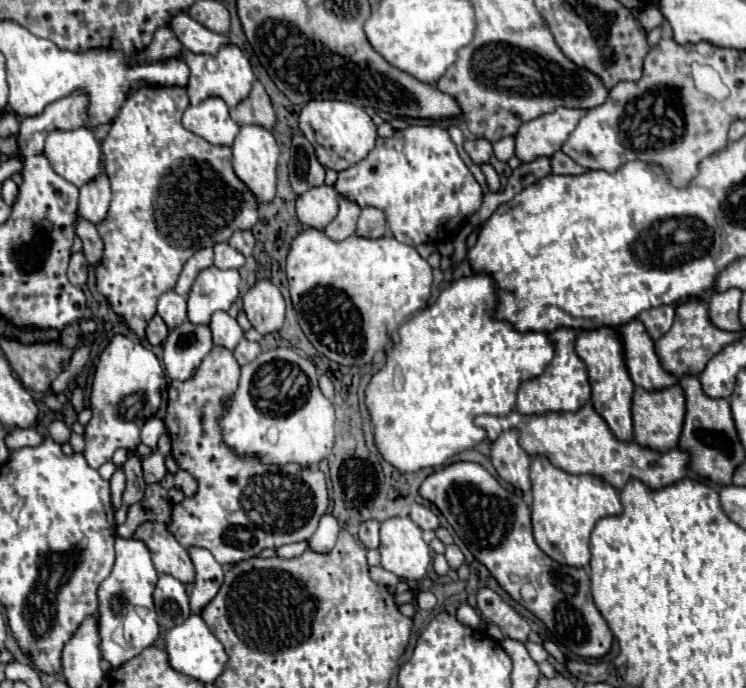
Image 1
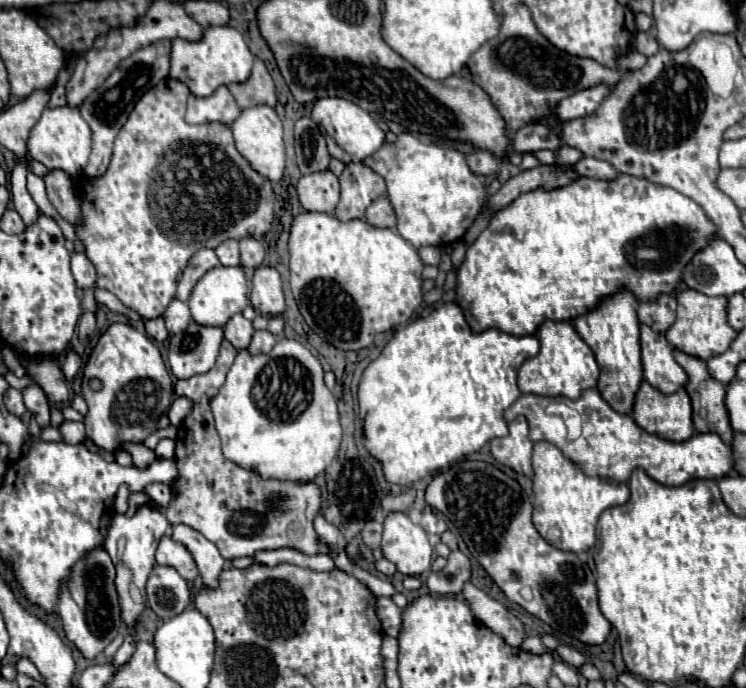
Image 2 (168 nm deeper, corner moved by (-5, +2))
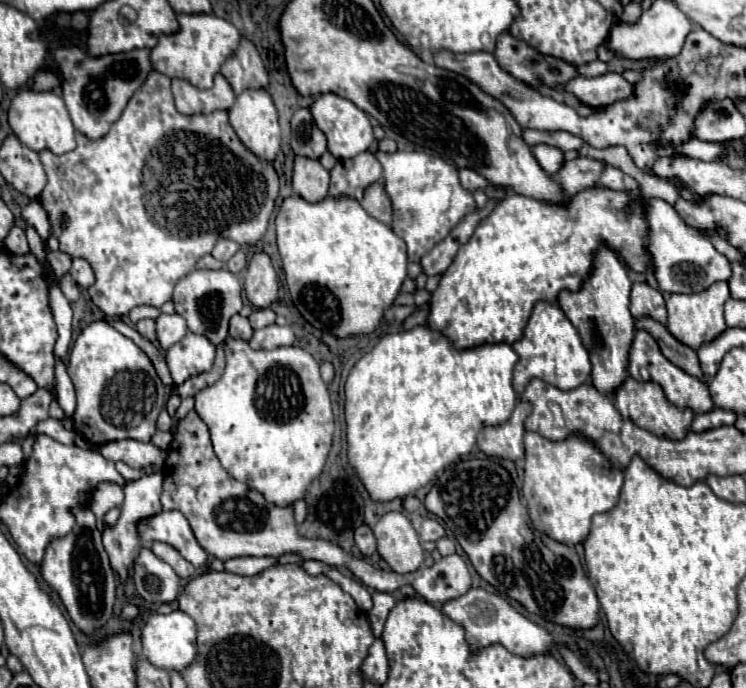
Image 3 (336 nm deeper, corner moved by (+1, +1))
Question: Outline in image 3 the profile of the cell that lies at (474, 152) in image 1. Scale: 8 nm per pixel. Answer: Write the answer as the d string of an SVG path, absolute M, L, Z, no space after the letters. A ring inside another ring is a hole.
M469 168L459 170L459 182L463 182L463 188L471 190L471 192L485 190L489 186L489 182L483 176L479 176L475 170L469 170Z

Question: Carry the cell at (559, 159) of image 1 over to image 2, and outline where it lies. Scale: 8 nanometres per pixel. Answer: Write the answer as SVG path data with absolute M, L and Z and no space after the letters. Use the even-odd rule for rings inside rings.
M581 157L573 169L577 169L577 175L583 177L593 177L593 179L615 179L617 171L607 163L607 161L599 161L593 157Z

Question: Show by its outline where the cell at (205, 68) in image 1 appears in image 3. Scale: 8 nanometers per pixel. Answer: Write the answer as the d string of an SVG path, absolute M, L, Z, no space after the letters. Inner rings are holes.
M179 14L177 18L179 30L175 34L163 34L157 46L151 48L151 66L169 78L189 80L195 88L211 88L221 64L237 50L241 34L231 22L215 14Z

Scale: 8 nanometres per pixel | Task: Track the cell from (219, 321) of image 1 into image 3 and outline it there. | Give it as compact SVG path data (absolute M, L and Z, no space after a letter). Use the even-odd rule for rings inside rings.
M235 314L235 316L231 318L231 326L229 326L229 336L231 336L231 338L241 338L241 340L249 340L249 338L253 336L253 328L251 328L249 320L247 320L247 318L243 318L243 316L239 316L239 314Z

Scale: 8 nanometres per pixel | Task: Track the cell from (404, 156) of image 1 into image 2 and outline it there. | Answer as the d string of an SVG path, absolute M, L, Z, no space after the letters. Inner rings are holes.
M407 131L399 133L395 143L383 143L383 147L379 151L375 151L371 157L367 157L363 163L385 179L387 197L397 215L397 231L415 249L419 249L423 245L445 247L445 245L461 239L465 235L467 227L479 215L481 205L485 201L485 185L483 185L481 177L469 169L463 153L459 153L455 149L443 149L439 145L425 145L413 133L407 133Z

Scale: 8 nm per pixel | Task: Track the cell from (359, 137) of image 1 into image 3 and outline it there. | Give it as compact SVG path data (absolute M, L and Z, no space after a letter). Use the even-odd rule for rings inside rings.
M323 94L311 106L311 114L313 114L317 128L327 136L327 150L339 160L347 160L347 158L353 158L361 152L365 152L371 146L371 142L375 140L367 114L363 110L359 110L353 102L337 96L337 94Z

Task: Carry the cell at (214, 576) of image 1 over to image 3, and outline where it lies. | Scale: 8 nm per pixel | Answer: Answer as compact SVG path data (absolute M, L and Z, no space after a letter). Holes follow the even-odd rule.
M163 510L155 516L143 518L139 520L137 530L139 530L139 538L143 544L167 542L175 550L179 550L179 554L185 560L189 560L195 568L207 566L207 560L209 560L207 552L195 540L187 518L179 514L177 510Z

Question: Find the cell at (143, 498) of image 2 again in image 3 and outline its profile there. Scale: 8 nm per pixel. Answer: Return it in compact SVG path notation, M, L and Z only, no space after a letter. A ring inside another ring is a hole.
M99 482L99 486L95 486L93 492L93 504L91 510L97 516L99 524L105 516L105 512L113 506L121 506L123 504L123 488L119 484L113 482Z

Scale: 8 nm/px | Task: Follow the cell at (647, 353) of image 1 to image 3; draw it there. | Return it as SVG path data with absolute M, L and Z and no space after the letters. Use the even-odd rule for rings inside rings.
M637 330L635 332L635 338L631 342L631 350L629 350L629 364L627 364L627 374L633 376L635 380L653 380L657 384L661 384L667 400L671 404L675 404L677 408L685 410L693 410L695 414L705 414L705 412L711 412L715 408L715 404L711 402L711 394L709 394L709 388L703 380L683 372L681 368L677 368L675 364L671 364L659 350L655 338L651 334L647 334L645 330Z

